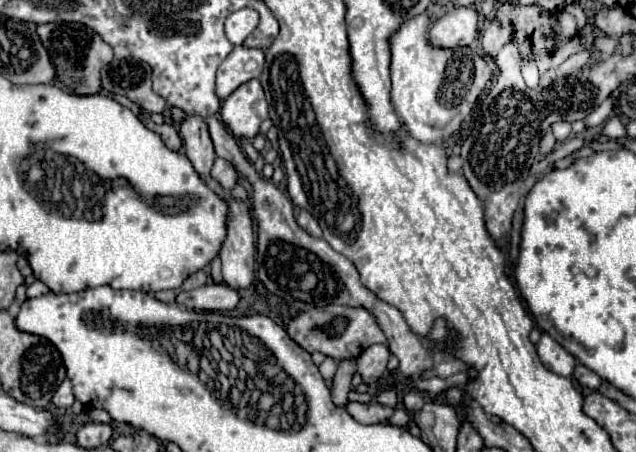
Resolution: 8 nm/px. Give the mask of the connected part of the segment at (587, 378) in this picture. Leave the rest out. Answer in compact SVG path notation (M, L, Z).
M575 364L575 370L573 370L573 378L581 384L581 386L585 386L585 388L593 388L593 390L597 390L599 386L601 386L601 378L595 374L595 372L591 372L589 368L585 368L583 364Z

